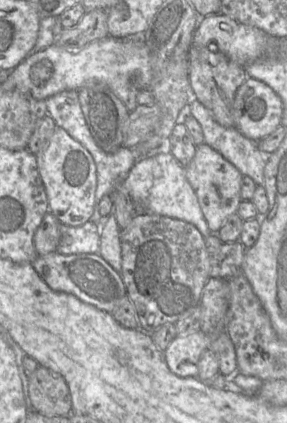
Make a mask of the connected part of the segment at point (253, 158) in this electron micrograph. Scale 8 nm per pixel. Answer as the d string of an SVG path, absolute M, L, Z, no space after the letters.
M195 97L191 98L186 112L200 124L205 144L219 152L243 176L249 176L257 186L264 185L267 156L258 149L257 142L243 136L236 128L220 125Z

